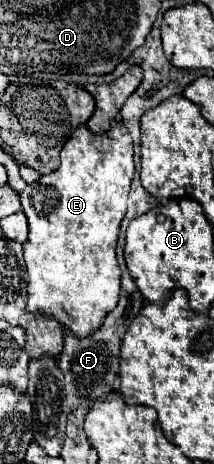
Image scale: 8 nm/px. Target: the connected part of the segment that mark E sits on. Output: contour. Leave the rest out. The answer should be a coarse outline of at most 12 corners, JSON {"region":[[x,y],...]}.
{"region":[[77,127],[19,195],[27,309],[85,337],[121,289],[131,135]]}

